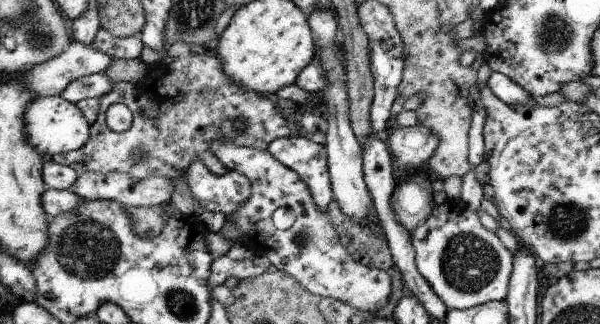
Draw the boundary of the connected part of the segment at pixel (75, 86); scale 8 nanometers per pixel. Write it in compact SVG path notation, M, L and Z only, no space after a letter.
M105 73L90 74L78 79L75 79L61 95L70 103L78 103L86 98L102 97L106 92L112 89L112 81Z

